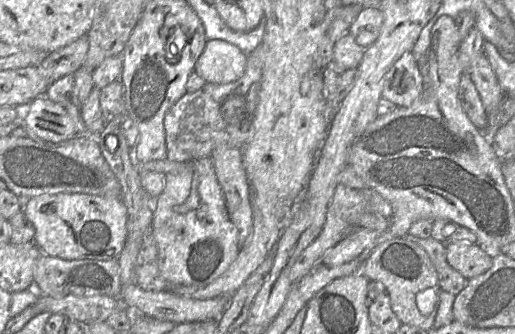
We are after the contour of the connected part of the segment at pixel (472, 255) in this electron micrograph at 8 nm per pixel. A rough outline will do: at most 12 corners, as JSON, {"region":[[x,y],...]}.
{"region":[[478,243],[446,245],[447,262],[467,280],[493,257]]}

